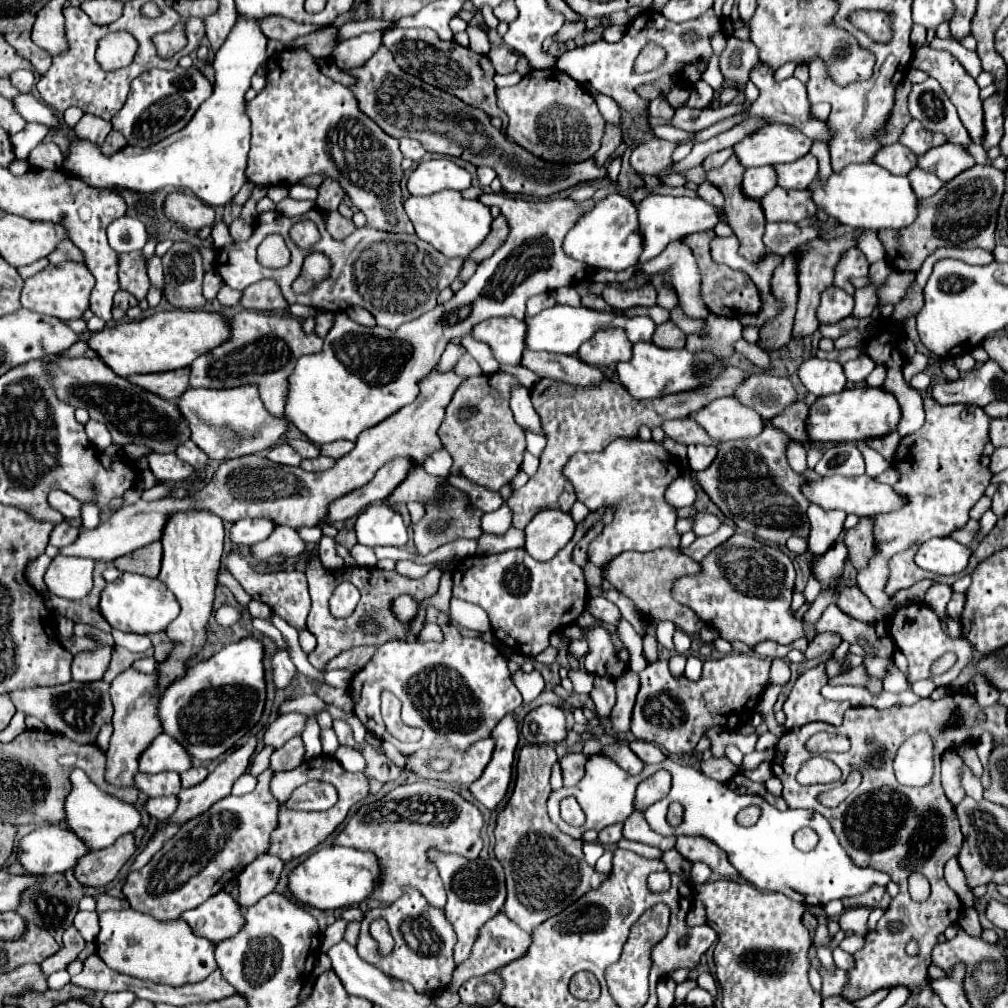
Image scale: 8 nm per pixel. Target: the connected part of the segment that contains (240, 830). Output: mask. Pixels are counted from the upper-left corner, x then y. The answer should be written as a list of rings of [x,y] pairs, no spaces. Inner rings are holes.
[[[273,772],[259,774],[257,788],[247,796],[227,796],[215,802],[207,812],[185,822],[179,832],[145,864],[127,876],[123,886],[125,898],[133,910],[147,912],[157,920],[177,920],[181,912],[197,908],[209,896],[223,890],[253,860],[269,852],[271,832],[277,828],[279,802],[269,792]],[[221,880],[221,888],[219,888]]]

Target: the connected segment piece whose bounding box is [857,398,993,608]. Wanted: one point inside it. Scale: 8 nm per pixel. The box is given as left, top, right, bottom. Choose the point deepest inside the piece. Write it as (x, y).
(939, 465)

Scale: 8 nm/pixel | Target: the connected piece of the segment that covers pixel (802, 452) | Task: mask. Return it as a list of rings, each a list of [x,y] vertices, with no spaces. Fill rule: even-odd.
[[[789,442],[789,452],[787,452],[787,458],[789,458],[789,464],[791,468],[797,472],[797,474],[803,474],[807,470],[807,450],[803,444],[797,444],[797,442]]]

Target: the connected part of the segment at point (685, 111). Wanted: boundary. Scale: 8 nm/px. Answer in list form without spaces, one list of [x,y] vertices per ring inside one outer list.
[[[739,104],[739,106],[725,106],[725,108],[717,108],[717,110],[697,110],[697,108],[689,108],[689,106],[681,106],[677,108],[671,126],[681,128],[685,132],[699,132],[715,122],[719,122],[721,118],[729,118],[737,112],[737,108],[747,106],[747,104]]]

